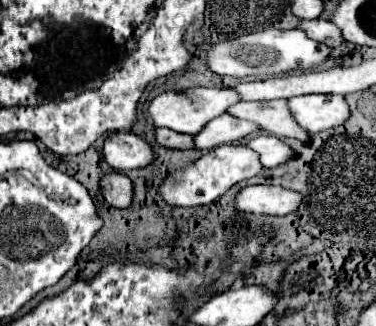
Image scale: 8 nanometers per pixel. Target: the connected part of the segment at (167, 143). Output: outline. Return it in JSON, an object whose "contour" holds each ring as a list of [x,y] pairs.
{"contour":[[[157,128],[157,142],[165,148],[191,148],[193,136],[191,134],[179,134],[169,128]]]}

